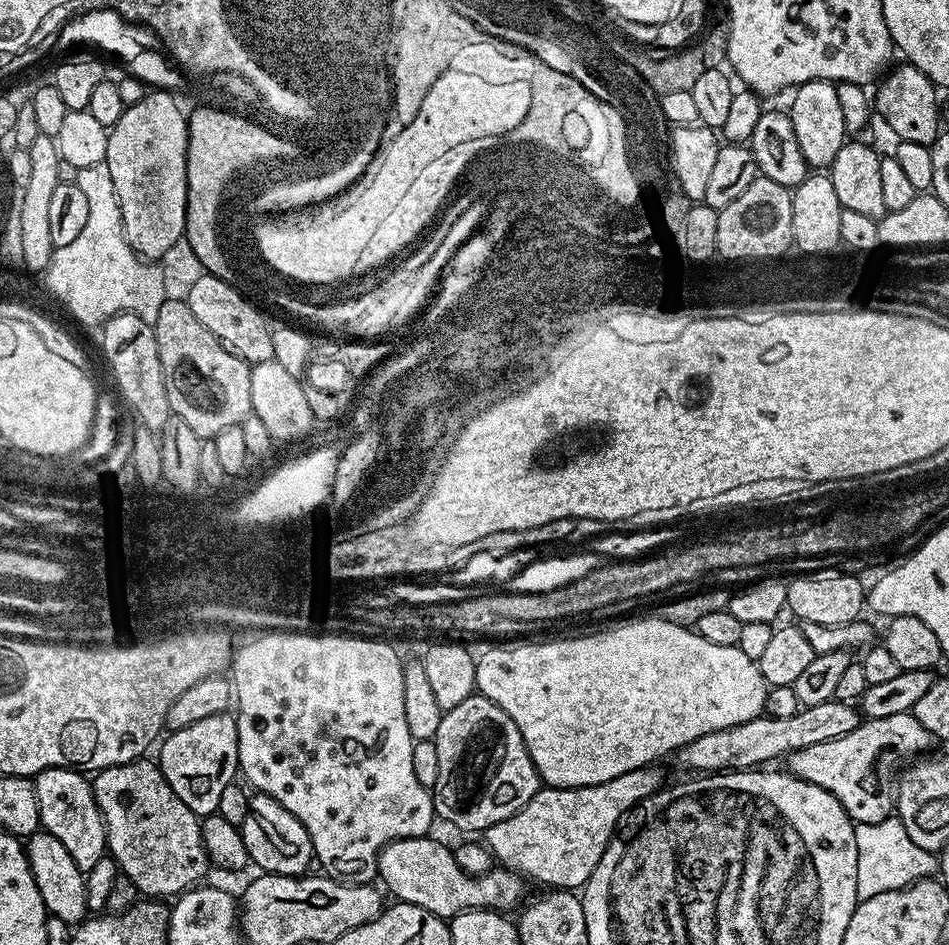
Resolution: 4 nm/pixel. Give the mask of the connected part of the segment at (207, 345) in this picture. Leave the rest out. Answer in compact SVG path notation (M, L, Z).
M165 299L155 322L158 358L162 358L162 378L175 411L201 438L215 438L222 430L235 428L253 415L250 398L252 368L242 358L226 350L190 310L187 299Z

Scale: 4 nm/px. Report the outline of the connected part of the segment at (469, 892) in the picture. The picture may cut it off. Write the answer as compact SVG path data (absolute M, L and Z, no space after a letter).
M411 836L390 842L380 851L379 879L384 879L383 887L388 887L396 895L393 897L397 901L422 906L435 916L451 918L471 908L509 910L525 899L525 881L517 872L496 866L486 874L471 876L462 870L462 866L458 866L451 847L447 848L432 839L428 836Z

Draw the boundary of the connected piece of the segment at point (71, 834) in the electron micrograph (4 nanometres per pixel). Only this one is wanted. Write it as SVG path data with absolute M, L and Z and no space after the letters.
M47 768L34 777L34 783L41 829L54 834L54 838L58 838L58 842L62 842L62 846L66 846L70 858L74 858L74 866L78 866L83 873L88 872L90 866L96 865L98 858L102 858L106 854L108 846L108 827L104 824L100 813L100 807L92 789L92 780L83 771L74 768Z

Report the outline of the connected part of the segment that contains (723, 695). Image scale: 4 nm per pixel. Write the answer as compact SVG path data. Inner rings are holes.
M653 618L653 620L628 620L625 624L620 624L617 628L608 628L605 632L592 632L589 636L572 636L569 640L548 640L545 644L520 644L524 642L516 642L513 648L488 648L476 660L476 687L479 695L490 698L490 702L494 702L498 706L502 706L502 710L506 710L506 714L510 714L510 718L514 718L514 722L520 728L522 734L522 742L526 742L526 750L530 750L530 758L534 762L534 766L538 770L541 781L550 788L581 788L582 786L594 786L602 782L610 782L614 778L618 778L618 774L626 774L630 770L638 770L646 768L660 762L663 756L671 757L682 746L686 746L686 742L694 742L694 738L702 738L702 734L714 734L714 730L726 730L738 726L742 722L750 722L755 716L764 712L764 703L768 697L769 685L764 680L763 674L759 670L757 661L746 658L746 654L742 654L739 646L714 646L714 642L706 642L706 638L699 636L691 627L683 624L675 624L669 620Z

